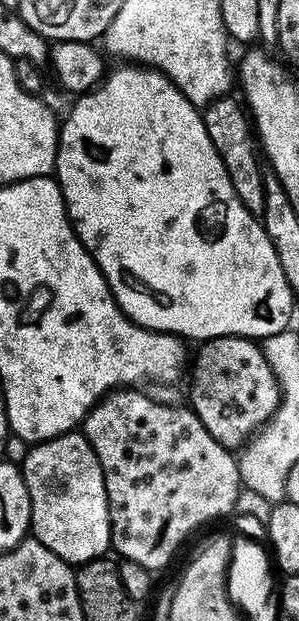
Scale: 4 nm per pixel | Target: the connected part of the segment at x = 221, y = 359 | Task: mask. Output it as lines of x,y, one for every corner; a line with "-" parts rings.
217,336
205,341
199,348
202,349
192,356
194,373
190,376
189,407
194,409
200,422
204,422
204,430
208,430
208,434
212,434
216,442
231,450
241,449
263,424
270,421
278,409
282,391
276,374
272,366
268,366
268,358
262,353
261,343
253,339
244,336

